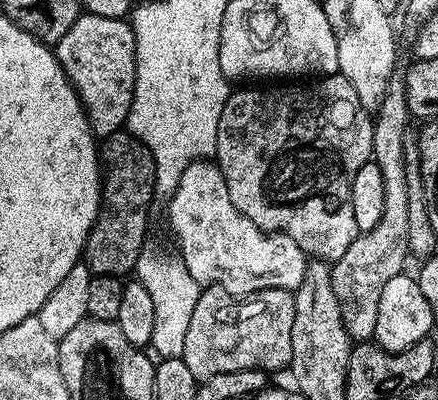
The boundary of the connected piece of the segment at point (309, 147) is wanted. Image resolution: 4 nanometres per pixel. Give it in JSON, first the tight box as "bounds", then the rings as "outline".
{"bounds":[215,72,374,264],"outline":[[[340,72],[328,76],[318,77],[310,86],[285,86],[289,84],[277,84],[274,90],[237,90],[230,93],[227,104],[223,104],[223,112],[219,116],[219,132],[217,133],[217,153],[215,161],[223,172],[223,180],[227,180],[227,196],[231,196],[231,204],[251,220],[261,230],[268,230],[271,234],[286,234],[299,244],[299,248],[310,259],[328,262],[330,264],[339,260],[351,244],[355,244],[359,233],[355,224],[355,212],[351,209],[351,183],[359,173],[363,164],[371,161],[373,156],[373,124],[374,115],[366,110],[363,104],[359,104],[359,95],[355,88],[351,88],[349,81]]]}

